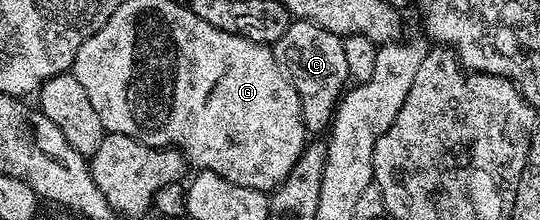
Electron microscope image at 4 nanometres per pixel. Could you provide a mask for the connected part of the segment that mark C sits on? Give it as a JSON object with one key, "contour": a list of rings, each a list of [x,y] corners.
{"contour":[[[292,21],[291,27],[281,40],[273,44],[277,64],[287,73],[287,79],[297,88],[301,100],[303,127],[308,135],[319,136],[319,133],[330,127],[335,117],[335,107],[345,93],[348,85],[345,68],[345,48],[337,44],[337,35],[321,28],[312,22]]]}

